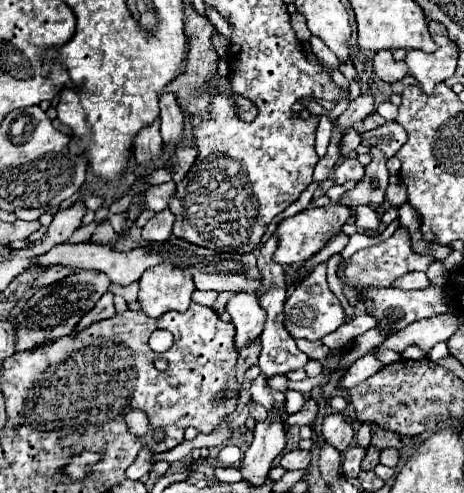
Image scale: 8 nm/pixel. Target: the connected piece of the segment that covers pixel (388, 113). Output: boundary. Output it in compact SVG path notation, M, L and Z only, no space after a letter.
M390 101L380 103L380 105L376 107L376 111L378 111L386 121L396 121L396 117L398 117L398 107L396 107L396 105L392 105Z

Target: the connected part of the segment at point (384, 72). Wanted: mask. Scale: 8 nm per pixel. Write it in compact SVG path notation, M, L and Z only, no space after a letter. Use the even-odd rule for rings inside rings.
M378 51L374 57L374 71L386 83L396 83L406 77L408 67L404 61L394 61L392 51Z

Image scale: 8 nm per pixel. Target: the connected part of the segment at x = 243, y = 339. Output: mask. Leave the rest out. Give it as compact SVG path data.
M240 295L232 297L226 303L226 311L232 317L236 327L236 347L242 349L248 341L258 339L266 321L266 313L260 307L260 299L256 295Z

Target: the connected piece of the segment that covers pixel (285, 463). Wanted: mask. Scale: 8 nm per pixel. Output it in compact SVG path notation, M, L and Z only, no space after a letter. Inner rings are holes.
M296 449L296 451L288 451L280 465L290 471L290 469L306 469L310 465L310 459L312 459L312 453L310 451L302 451L302 449Z

